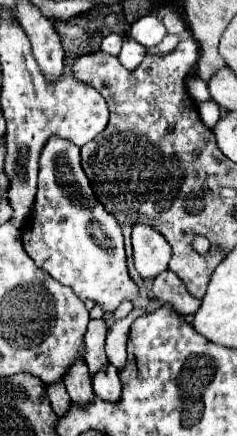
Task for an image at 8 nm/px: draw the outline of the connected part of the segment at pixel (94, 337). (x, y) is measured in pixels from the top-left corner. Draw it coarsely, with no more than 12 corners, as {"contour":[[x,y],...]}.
{"contour":[[103,318],[89,322],[85,362],[91,376],[107,362]]}

